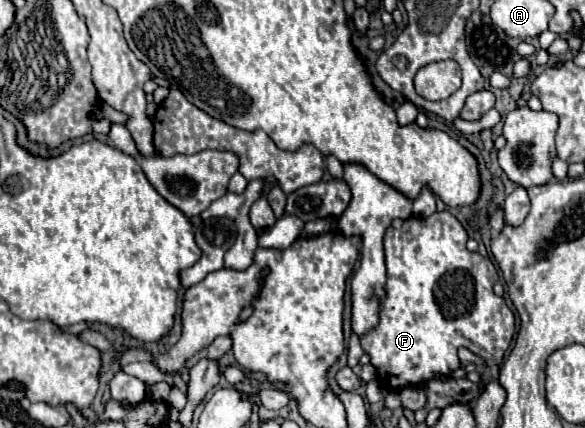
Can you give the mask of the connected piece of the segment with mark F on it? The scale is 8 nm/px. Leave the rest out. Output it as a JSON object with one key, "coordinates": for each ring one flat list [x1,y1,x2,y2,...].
{"coordinates":[[434,212,428,218,408,218,396,228,388,228,384,234,384,254,386,254,386,300,380,312,380,322,374,330,360,338,364,352,370,354,370,362,378,370,380,384,390,392,400,392,406,386,424,386,428,380,448,374,460,368,458,348,466,346,476,356,484,358,486,366,500,366,504,352,508,350,514,336,514,314,506,306,504,298,492,292,498,280,498,270,488,256,480,252,470,252,466,248,468,234,456,216,450,212]]}

